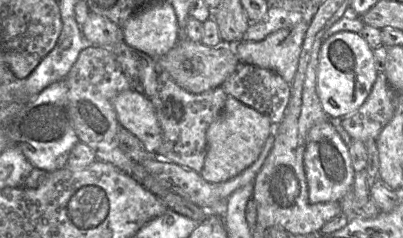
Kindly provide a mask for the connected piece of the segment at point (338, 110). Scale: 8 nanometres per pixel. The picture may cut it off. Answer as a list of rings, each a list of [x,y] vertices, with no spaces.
[[[339,32],[321,45],[316,90],[322,109],[331,119],[343,119],[355,113],[367,100],[378,72],[373,49],[359,33]]]

